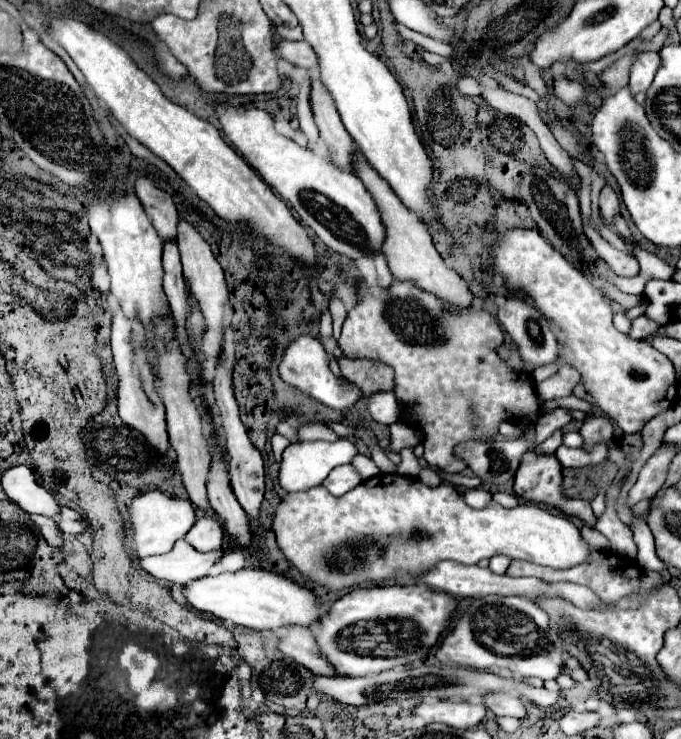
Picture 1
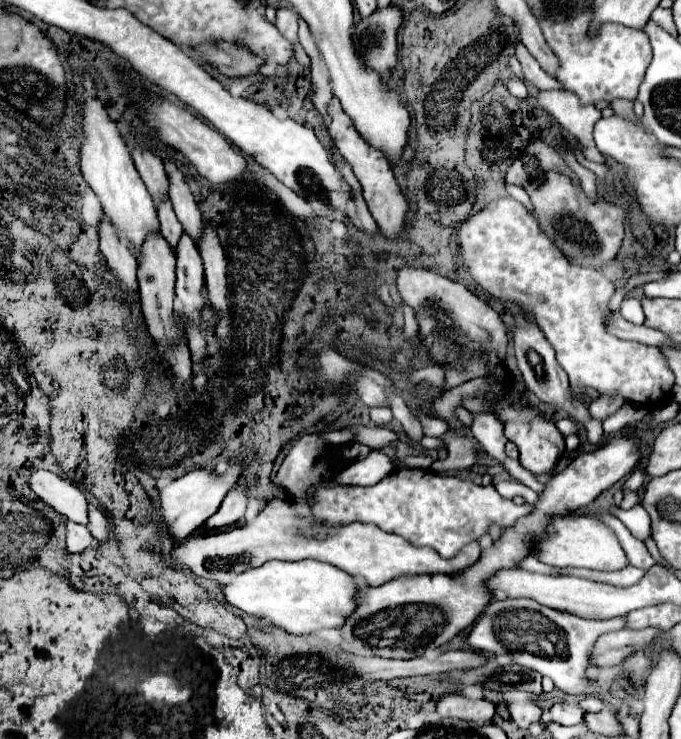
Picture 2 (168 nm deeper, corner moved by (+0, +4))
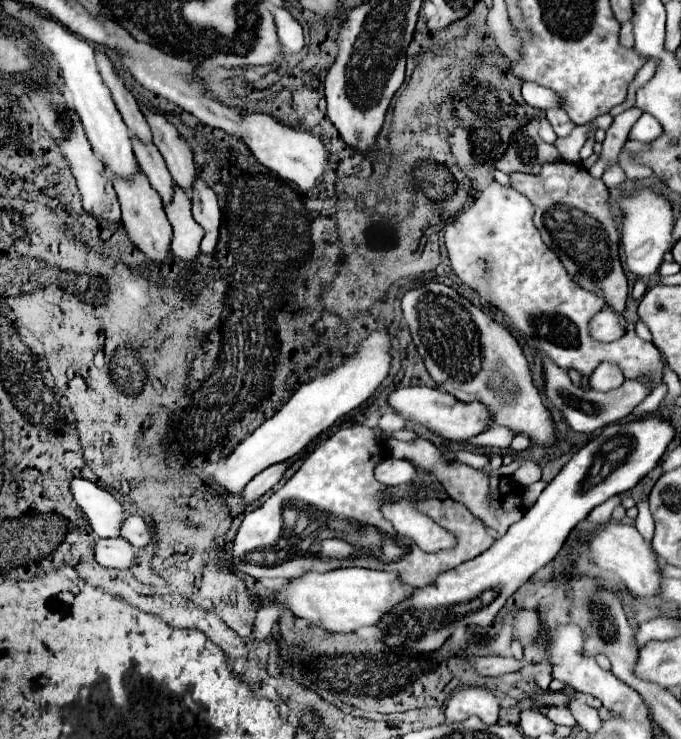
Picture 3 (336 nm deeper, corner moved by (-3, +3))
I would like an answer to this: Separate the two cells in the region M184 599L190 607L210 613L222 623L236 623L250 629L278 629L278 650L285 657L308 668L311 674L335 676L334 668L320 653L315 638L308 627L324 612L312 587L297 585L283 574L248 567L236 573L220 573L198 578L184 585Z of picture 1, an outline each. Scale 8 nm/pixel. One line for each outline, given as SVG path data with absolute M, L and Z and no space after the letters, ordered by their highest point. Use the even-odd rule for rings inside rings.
M248 567L236 573L220 573L198 578L184 585L184 599L190 607L210 613L222 623L236 623L250 629L279 629L287 626L309 627L324 612L312 587L297 585L283 574Z
M287 626L276 631L278 650L285 657L308 668L311 674L335 676L334 668L320 653L312 632L307 627Z

